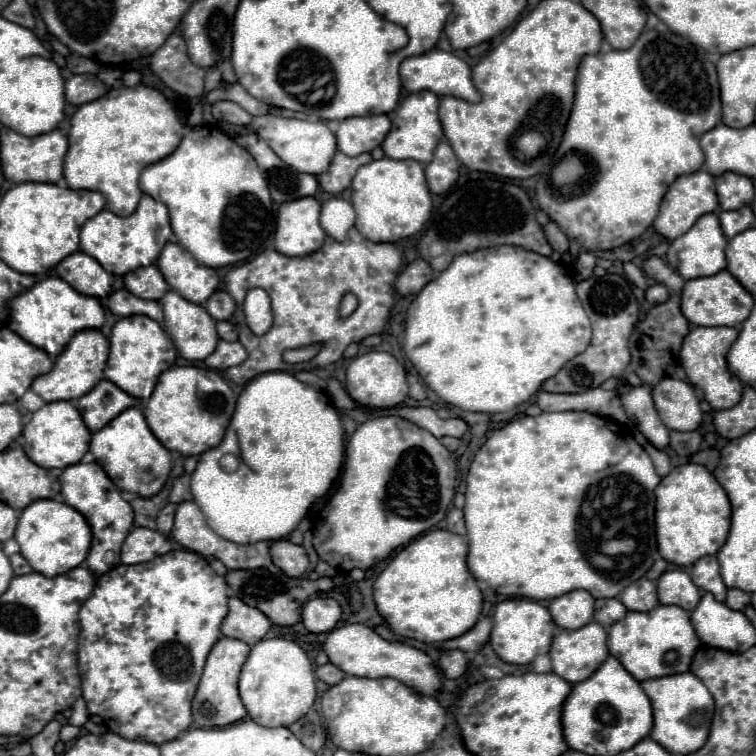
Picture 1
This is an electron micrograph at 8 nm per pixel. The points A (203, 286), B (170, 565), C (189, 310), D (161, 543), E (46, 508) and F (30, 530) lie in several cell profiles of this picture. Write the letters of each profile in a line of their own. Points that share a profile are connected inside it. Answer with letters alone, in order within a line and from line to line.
A
B
C
D
E F

